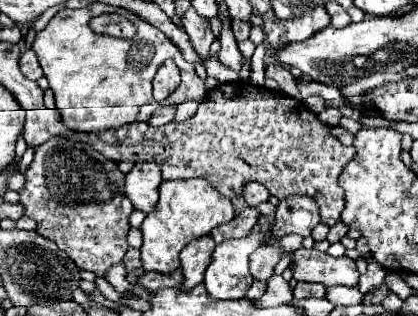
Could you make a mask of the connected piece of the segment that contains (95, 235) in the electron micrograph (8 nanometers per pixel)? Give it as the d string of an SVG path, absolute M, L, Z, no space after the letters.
M51 137L35 147L35 157L23 173L25 185L19 189L19 203L37 223L37 235L55 241L61 251L79 267L103 277L127 253L131 201L123 193L125 175L115 161L105 159L93 147Z

